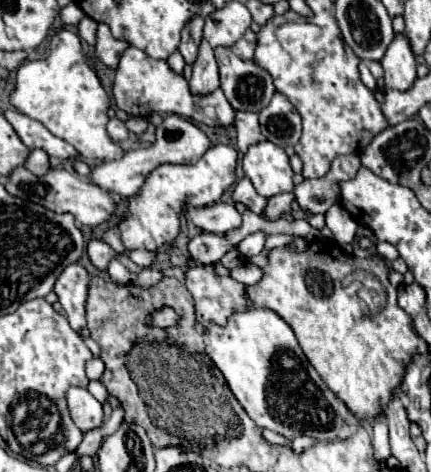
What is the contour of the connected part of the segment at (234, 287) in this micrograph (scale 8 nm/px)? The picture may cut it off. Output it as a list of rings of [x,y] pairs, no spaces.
[[[210,265],[188,269],[186,287],[194,297],[196,319],[202,325],[210,321],[224,325],[234,311],[246,309],[246,287],[232,277],[216,277]]]

